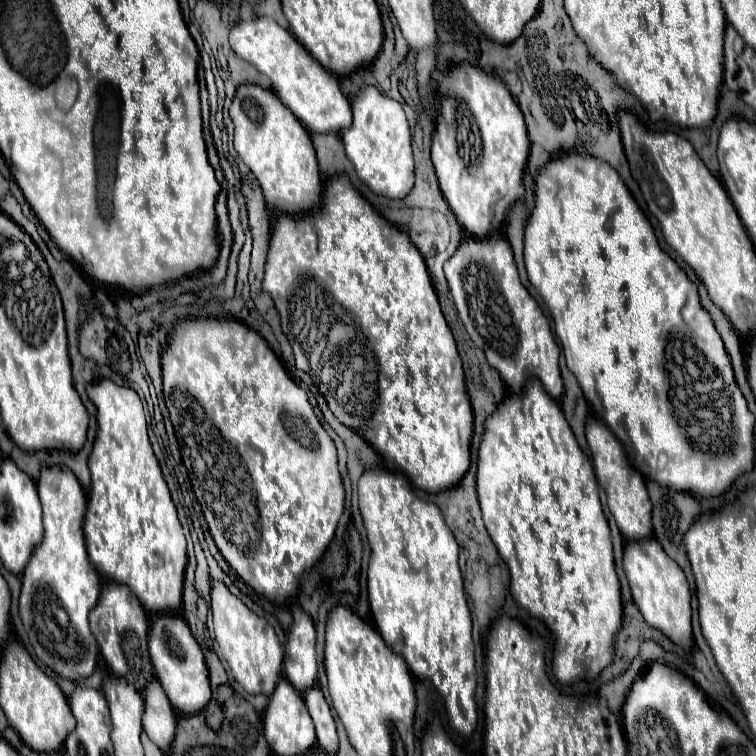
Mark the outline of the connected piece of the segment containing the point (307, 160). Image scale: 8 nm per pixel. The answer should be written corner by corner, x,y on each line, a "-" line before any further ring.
258,85
236,89
230,119
234,123
234,149
244,165
256,175
270,211
300,213
310,211
320,201
322,181
310,133
286,109
272,91

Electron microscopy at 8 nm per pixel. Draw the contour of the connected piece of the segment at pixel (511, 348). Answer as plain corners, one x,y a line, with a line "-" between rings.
464,235
456,253
444,263
444,273
470,339
476,347
484,349
490,365
500,373
504,383
512,391
518,391
528,377
538,377
550,397
560,399
564,393
558,365
560,347
552,335
550,321
520,281
510,243
502,235
482,239

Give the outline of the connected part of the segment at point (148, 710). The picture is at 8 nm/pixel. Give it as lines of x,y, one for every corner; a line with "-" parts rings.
152,679
142,691
142,701
144,701
144,713
142,713
144,731
166,753
174,739
176,719
174,709
166,699
162,685
156,679

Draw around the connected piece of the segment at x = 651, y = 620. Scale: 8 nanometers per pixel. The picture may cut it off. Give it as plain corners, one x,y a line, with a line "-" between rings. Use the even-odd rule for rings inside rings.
654,537
642,541
630,541
624,547
624,571
632,589
634,603
638,605
646,623
684,649
692,647
692,609
690,609
690,587
684,571
664,553

